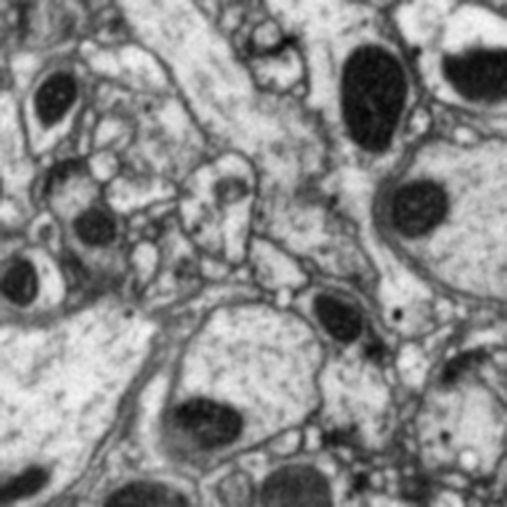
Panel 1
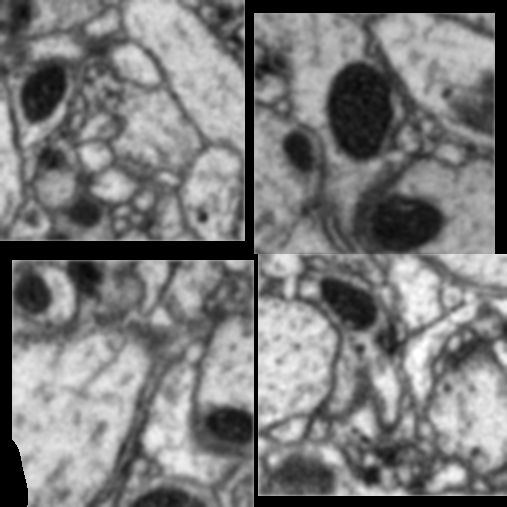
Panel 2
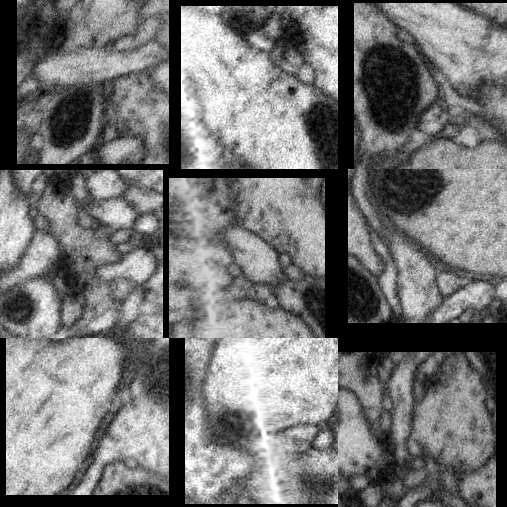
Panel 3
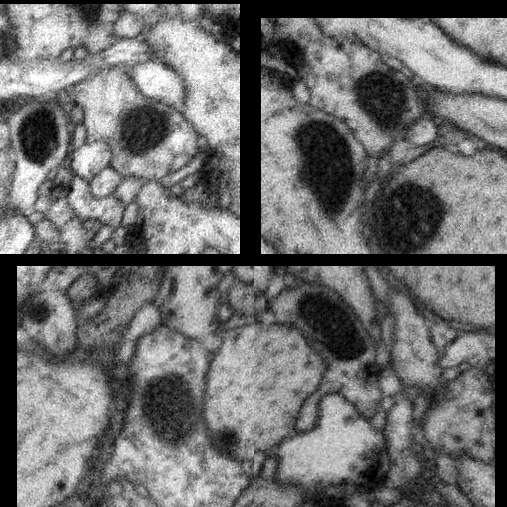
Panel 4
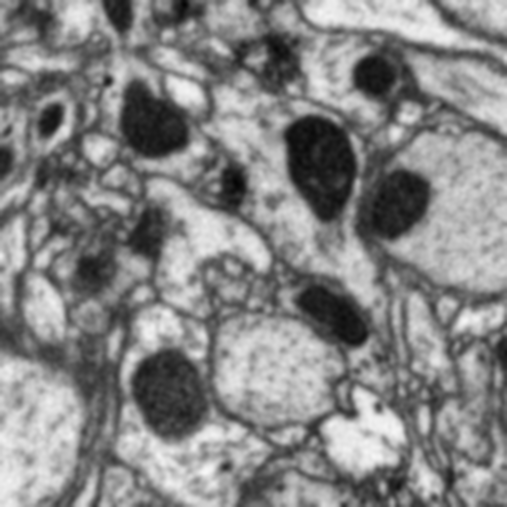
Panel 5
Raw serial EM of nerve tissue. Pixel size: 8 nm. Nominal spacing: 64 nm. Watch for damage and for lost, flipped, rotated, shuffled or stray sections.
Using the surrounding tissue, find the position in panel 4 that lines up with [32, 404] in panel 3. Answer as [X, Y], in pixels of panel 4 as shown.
[36, 412]

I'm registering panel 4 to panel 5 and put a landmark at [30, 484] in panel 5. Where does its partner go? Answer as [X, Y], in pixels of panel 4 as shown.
[32, 478]

